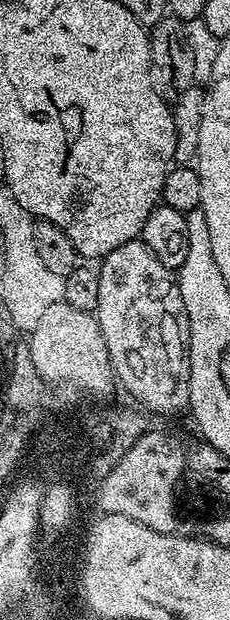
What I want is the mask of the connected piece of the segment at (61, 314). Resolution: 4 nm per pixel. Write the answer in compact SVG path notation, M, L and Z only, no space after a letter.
M61 301L49 305L35 331L29 333L32 362L36 372L45 378L71 378L77 385L102 393L109 390L109 379L114 369L108 356L108 344L100 332L97 317L91 312L80 312L72 304Z

